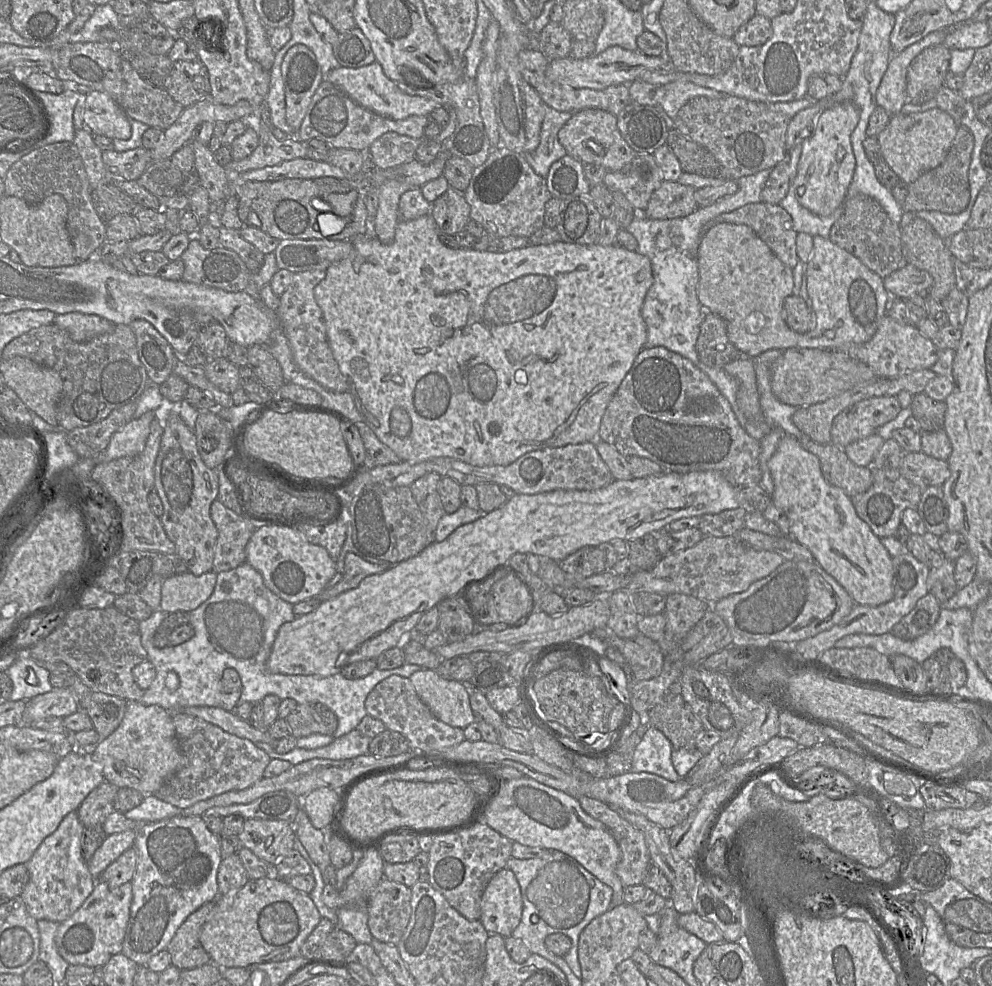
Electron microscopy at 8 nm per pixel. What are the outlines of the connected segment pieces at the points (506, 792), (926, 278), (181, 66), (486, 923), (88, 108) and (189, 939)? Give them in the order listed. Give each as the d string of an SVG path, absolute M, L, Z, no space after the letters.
M527 776L495 780L490 797L480 808L481 822L513 842L567 854L613 890L610 909L624 903L624 885L616 874L620 847L602 822L583 811L578 799Z
M912 264L901 267L884 278L884 288L892 298L907 300L914 295L927 295L933 284L932 276Z
M198 58L190 61L175 61L171 66L166 89L177 103L188 108L210 97L208 70Z
M508 868L498 871L485 887L480 901L480 922L489 934L512 935L523 911L520 885Z
M92 90L86 94L82 118L92 134L111 139L128 139L131 136L130 118L117 101L105 92Z
M214 902L205 903L190 914L177 929L166 949L172 966L187 970L210 963L210 957L199 941L199 934L213 908Z

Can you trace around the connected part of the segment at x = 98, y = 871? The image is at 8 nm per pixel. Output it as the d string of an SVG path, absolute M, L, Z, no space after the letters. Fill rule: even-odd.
M131 830L106 837L92 859L87 863L92 878L94 879L94 886L106 868L122 853L134 846L136 833Z

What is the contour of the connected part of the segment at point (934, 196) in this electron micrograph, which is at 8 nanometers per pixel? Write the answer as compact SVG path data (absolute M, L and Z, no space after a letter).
M959 124L956 136L943 162L937 167L923 173L908 185L908 193L903 202L905 212L938 211L945 214L959 214L964 211L970 199L969 167L974 148L974 136L971 131Z

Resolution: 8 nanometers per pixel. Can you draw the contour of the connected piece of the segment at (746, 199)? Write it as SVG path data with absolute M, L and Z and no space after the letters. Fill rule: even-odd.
M762 170L756 174L737 179L736 181L739 188L735 194L719 199L710 206L697 208L697 210L684 217L663 220L648 219L638 214L637 212L636 217L625 229L636 238L638 242L637 252L647 256L650 259L652 266L653 284L646 294L642 306L642 317L647 327L647 339L645 347L652 348L663 346L673 352L682 355L683 357L689 359L692 363L694 363L695 366L697 366L711 379L711 381L717 386L719 391L726 397L737 417L738 422L742 427L744 424L746 424L746 422L750 422L752 424L755 423L748 420L744 416L737 403L737 391L739 388L738 381L734 377L726 373L723 368L714 368L703 364L697 354L696 342L699 336L701 323L705 316L705 311L697 298L697 285L699 279L697 252L700 240L704 232L711 227L709 224L719 215L732 212L750 203L761 202L761 192L766 180L769 177L769 173L770 170Z

